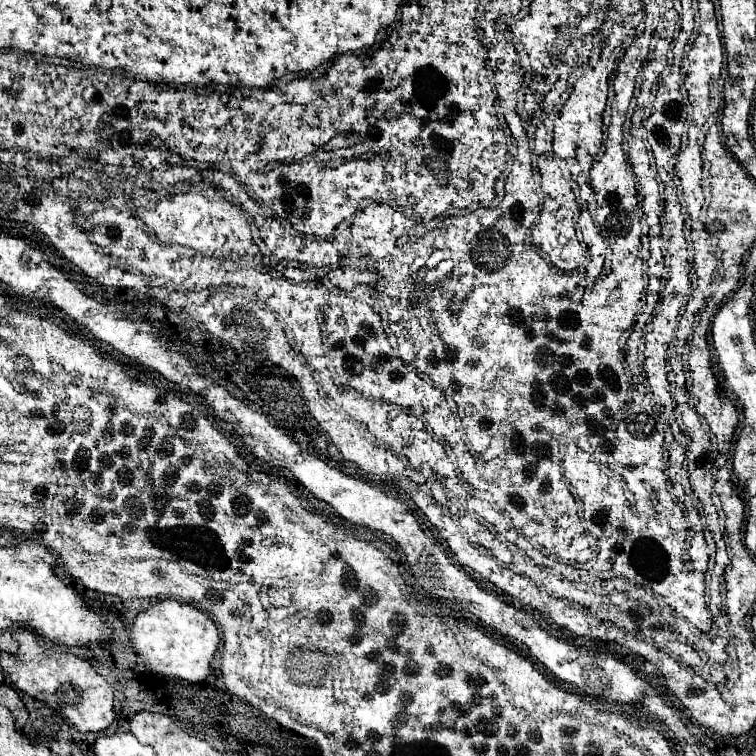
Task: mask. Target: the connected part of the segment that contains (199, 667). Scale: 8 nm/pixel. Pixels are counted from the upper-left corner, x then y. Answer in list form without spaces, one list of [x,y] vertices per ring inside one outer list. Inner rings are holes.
[[[161,600],[151,606],[151,614],[139,614],[137,624],[133,624],[131,640],[137,648],[137,654],[143,658],[143,662],[153,670],[155,674],[163,674],[166,677],[181,678],[191,683],[200,683],[212,673],[211,660],[219,646],[219,630],[213,624],[211,618],[207,618],[205,612],[197,610],[191,604],[181,604],[177,600]]]

